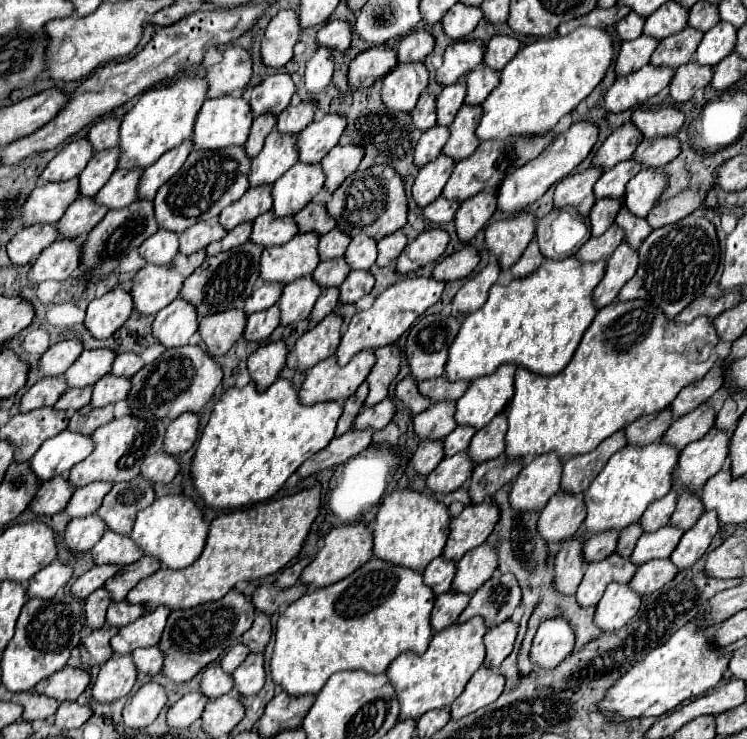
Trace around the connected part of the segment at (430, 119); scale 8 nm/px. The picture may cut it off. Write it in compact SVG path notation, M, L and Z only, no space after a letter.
M421 93L415 109L413 109L413 125L417 125L417 129L425 131L431 129L433 125L437 125L437 105L435 105L437 95L431 93Z

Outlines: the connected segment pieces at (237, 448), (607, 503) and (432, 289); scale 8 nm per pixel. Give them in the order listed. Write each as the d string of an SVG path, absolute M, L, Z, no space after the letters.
M283 377L265 391L257 391L253 381L243 389L227 389L215 403L193 457L191 473L197 493L217 509L271 499L305 459L329 445L341 413L343 407L335 401L303 405L293 383Z
M653 441L643 447L627 445L617 451L595 481L585 491L587 519L583 523L587 533L599 533L605 529L625 529L631 523L637 523L645 513L647 505L655 499L661 499L673 487L673 471L679 461L679 449L663 441Z
M407 277L403 281L397 281L393 285L389 285L373 303L371 309L357 313L347 331L343 333L341 345L337 349L337 361L339 365L347 365L351 361L353 355L357 355L363 349L377 349L389 343L395 343L409 327L411 323L425 313L431 305L435 305L441 299L441 293L445 289L443 281L437 281L433 277Z

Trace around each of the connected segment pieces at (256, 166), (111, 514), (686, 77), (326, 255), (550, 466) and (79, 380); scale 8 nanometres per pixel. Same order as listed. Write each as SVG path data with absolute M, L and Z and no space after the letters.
M273 129L267 135L261 153L251 163L249 171L251 187L275 183L297 161L299 161L297 135L285 135Z
M137 477L131 481L115 483L113 491L103 499L103 505L99 507L97 513L111 531L129 535L133 529L135 515L141 509L149 507L153 501L155 501L153 483L145 477Z
M689 61L679 69L675 69L673 81L669 85L671 89L669 95L673 97L675 103L685 103L695 95L695 91L707 87L711 79L713 79L713 67L705 67L695 61Z
M333 229L329 233L325 233L321 239L319 239L319 255L321 259L335 259L335 257L343 257L345 251L347 251L347 245L349 245L351 237L347 233L343 233L341 229Z
M555 453L537 455L531 459L511 489L513 509L543 509L547 501L561 489L563 461Z
M85 349L79 359L65 373L69 387L85 387L95 385L101 377L111 371L117 353L113 349Z

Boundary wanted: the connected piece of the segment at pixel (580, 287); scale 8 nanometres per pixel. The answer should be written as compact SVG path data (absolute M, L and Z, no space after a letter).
M573 255L563 261L545 259L537 271L523 279L513 279L509 285L495 283L487 303L465 317L451 345L447 379L475 381L491 375L503 363L515 363L545 377L563 371L599 311L593 307L593 291L605 275L605 265L607 261L581 263Z

